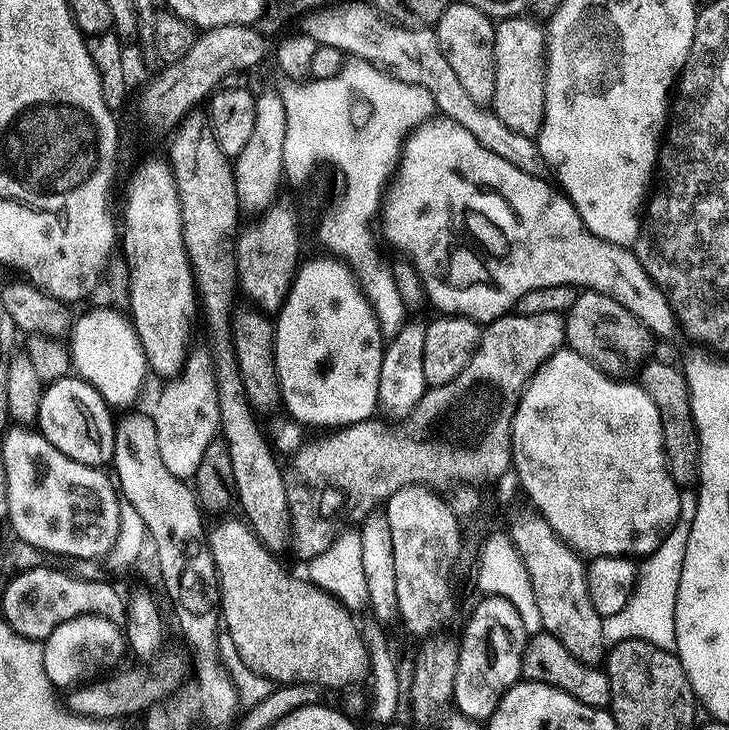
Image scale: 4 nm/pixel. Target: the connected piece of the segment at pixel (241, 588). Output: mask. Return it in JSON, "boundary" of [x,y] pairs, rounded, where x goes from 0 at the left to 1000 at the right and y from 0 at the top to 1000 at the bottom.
{"boundary":[[[333,711],[307,712],[303,718],[296,718],[283,729],[283,744],[285,747],[285,758],[291,762],[291,770],[296,777],[296,801],[302,804],[302,830],[299,834],[300,842],[305,845],[306,859],[310,862],[311,875],[321,879],[321,885],[326,890],[326,896],[332,901],[332,907],[337,907],[337,912],[343,918],[348,918],[348,923],[364,926],[365,930],[384,937],[406,937],[413,932],[417,937],[440,937],[444,942],[462,942],[471,945],[479,940],[494,934],[494,930],[501,930],[502,922],[506,919],[505,892],[501,888],[501,879],[494,871],[494,860],[490,851],[483,851],[484,842],[466,829],[460,819],[443,811],[440,805],[435,805],[427,797],[406,797],[405,792],[398,785],[392,784],[383,773],[380,763],[369,756],[366,751],[358,745],[340,722]]]}

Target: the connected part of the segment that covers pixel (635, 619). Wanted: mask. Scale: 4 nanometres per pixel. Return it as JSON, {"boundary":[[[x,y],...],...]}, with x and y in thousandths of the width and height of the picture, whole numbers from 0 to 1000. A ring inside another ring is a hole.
{"boundary":[[[953,667],[933,668],[931,710],[912,732],[911,741],[896,756],[889,758],[886,766],[877,774],[872,803],[859,830],[853,830],[848,841],[829,845],[826,868],[830,884],[838,885],[855,877],[885,877],[915,893],[927,892],[925,825],[930,819],[930,797],[936,797],[936,764],[941,764],[941,742],[947,737],[947,721],[957,699],[955,677]]]}

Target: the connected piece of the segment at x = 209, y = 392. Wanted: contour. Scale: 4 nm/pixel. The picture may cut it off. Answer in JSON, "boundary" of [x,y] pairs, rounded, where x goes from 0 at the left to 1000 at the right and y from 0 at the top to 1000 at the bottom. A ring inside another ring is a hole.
{"boundary":[[[259,481],[251,504],[226,526],[230,527],[215,540],[214,555],[206,560],[217,595],[217,616],[228,644],[258,660],[267,653],[283,611],[291,608],[302,592],[296,507],[291,501],[289,481]]]}

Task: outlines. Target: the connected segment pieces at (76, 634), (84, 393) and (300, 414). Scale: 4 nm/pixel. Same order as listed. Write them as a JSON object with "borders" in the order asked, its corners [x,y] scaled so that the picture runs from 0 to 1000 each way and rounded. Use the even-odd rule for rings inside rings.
{"borders":[[[[108,844],[96,852],[85,852],[85,858],[80,858],[59,878],[60,885],[60,918],[63,929],[71,936],[71,941],[77,945],[93,945],[100,940],[108,938],[111,934],[119,933],[137,914],[148,915],[165,897],[173,893],[171,867],[156,852],[151,852],[139,844]]],[[[95,512],[84,521],[70,522],[59,533],[47,581],[63,604],[91,622],[92,627],[137,638],[152,632],[154,618],[162,607],[162,586],[158,579],[154,582],[152,567],[155,568],[128,529],[108,515]]],[[[450,351],[418,355],[407,366],[401,395],[376,438],[379,518],[385,555],[403,578],[418,585],[475,585],[512,571],[520,555],[520,507],[524,504],[529,462],[481,367],[471,355]]]]}

